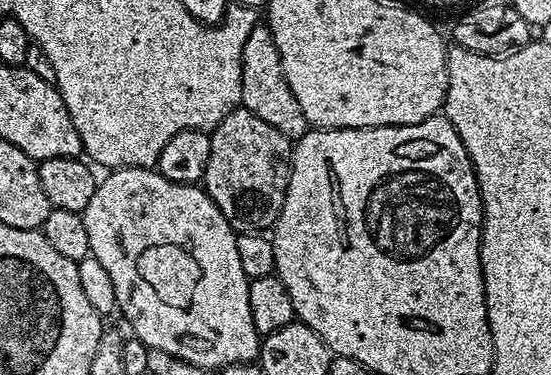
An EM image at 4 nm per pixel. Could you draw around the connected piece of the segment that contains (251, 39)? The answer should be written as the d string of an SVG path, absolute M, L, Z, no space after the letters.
M266 24L254 26L244 44L241 105L248 112L260 116L260 120L272 124L272 128L276 128L276 132L280 132L286 138L297 140L304 137L307 132L306 117L304 112L300 112L300 103L296 96L292 96L292 88L288 88L288 80L280 64L280 52L276 52L272 32Z

